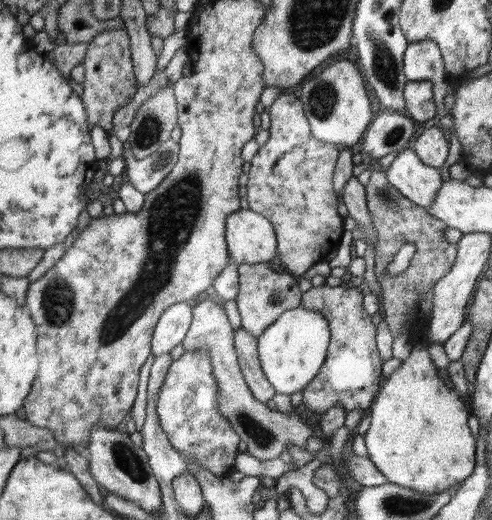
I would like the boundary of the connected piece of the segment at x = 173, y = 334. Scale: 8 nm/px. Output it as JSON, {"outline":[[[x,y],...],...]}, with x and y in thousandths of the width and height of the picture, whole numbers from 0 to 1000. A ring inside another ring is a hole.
{"outline":[[[368,579],[335,594],[311,633],[307,692],[343,679],[378,648],[392,612],[394,581]]]}

